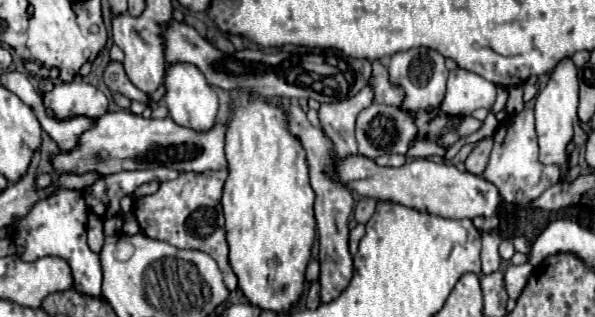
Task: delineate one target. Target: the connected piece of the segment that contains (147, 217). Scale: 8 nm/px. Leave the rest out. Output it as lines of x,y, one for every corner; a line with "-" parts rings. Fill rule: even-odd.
204,171
204,173
180,173
174,181
164,181
162,187
148,197
140,197
134,203
134,217
140,223
140,229
144,235
166,241
180,249
200,249
214,257
218,263
224,285
234,291
238,287
238,279
228,263
228,241
224,231
224,217
222,217
222,187
226,179
226,171

